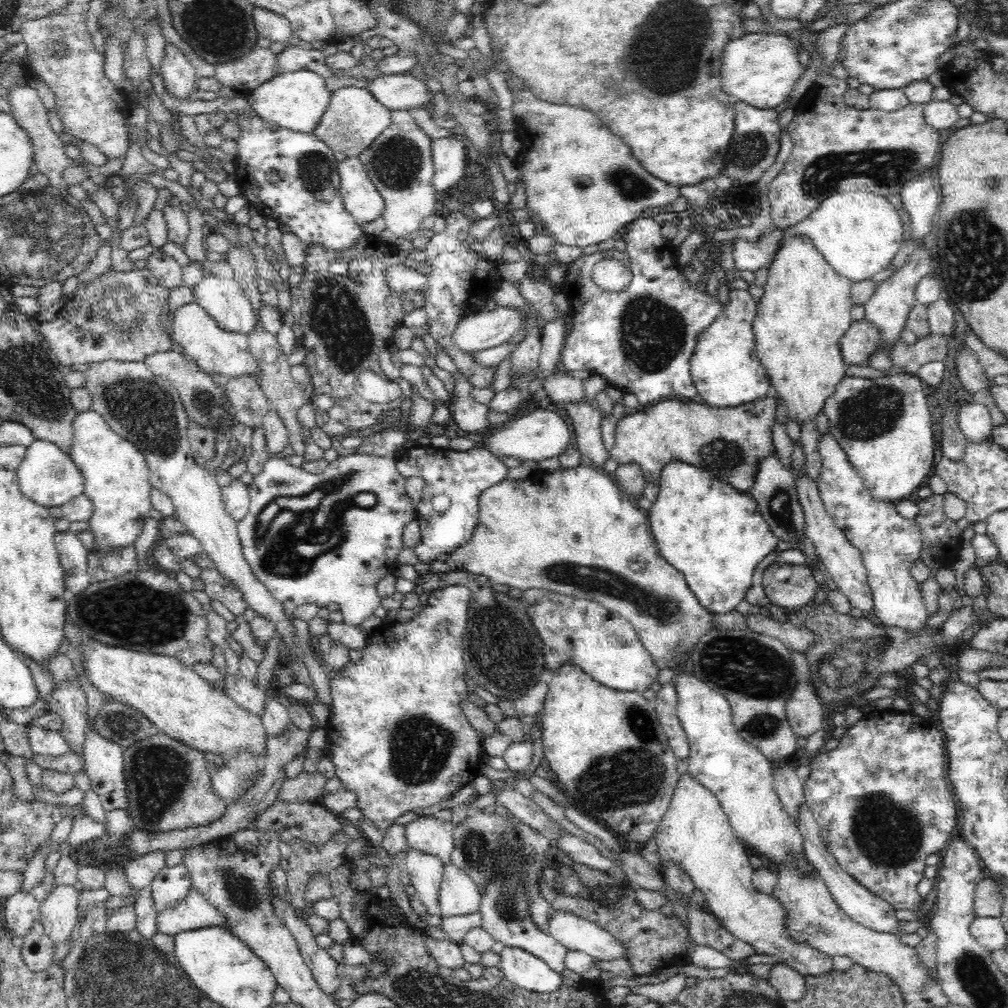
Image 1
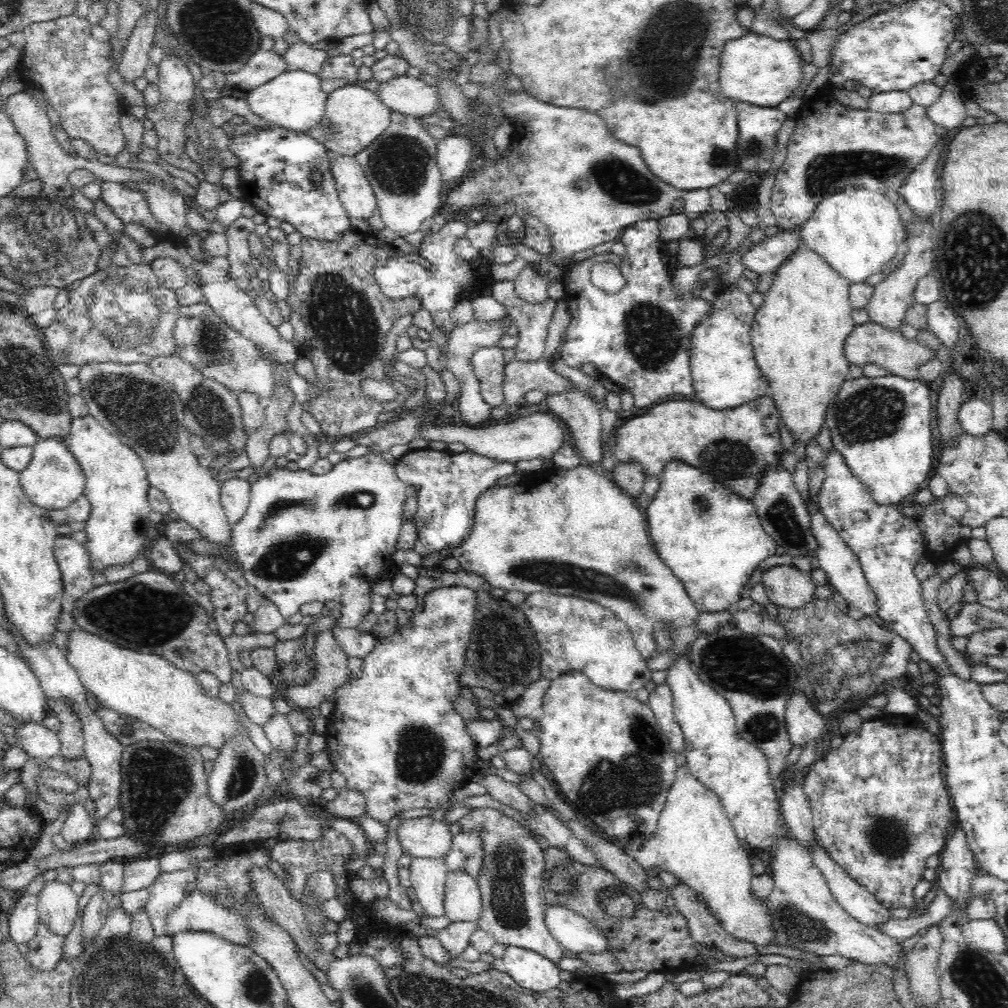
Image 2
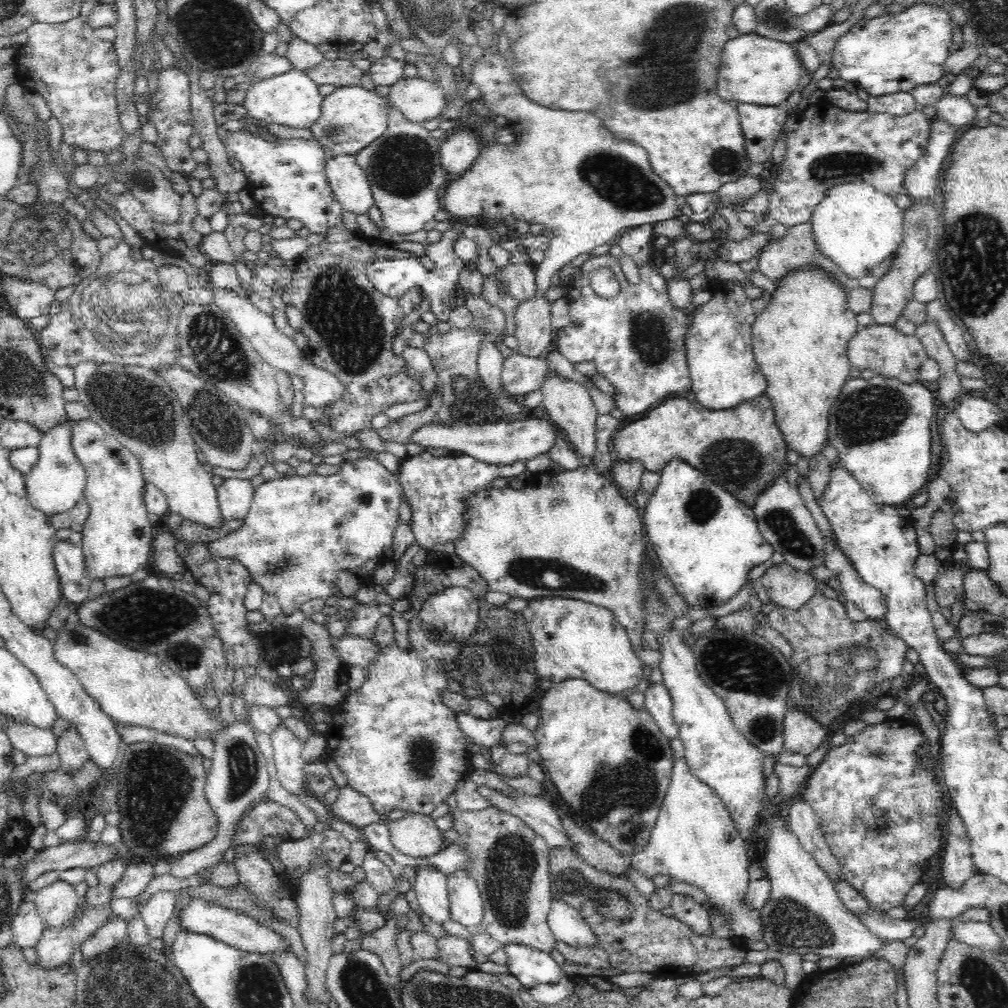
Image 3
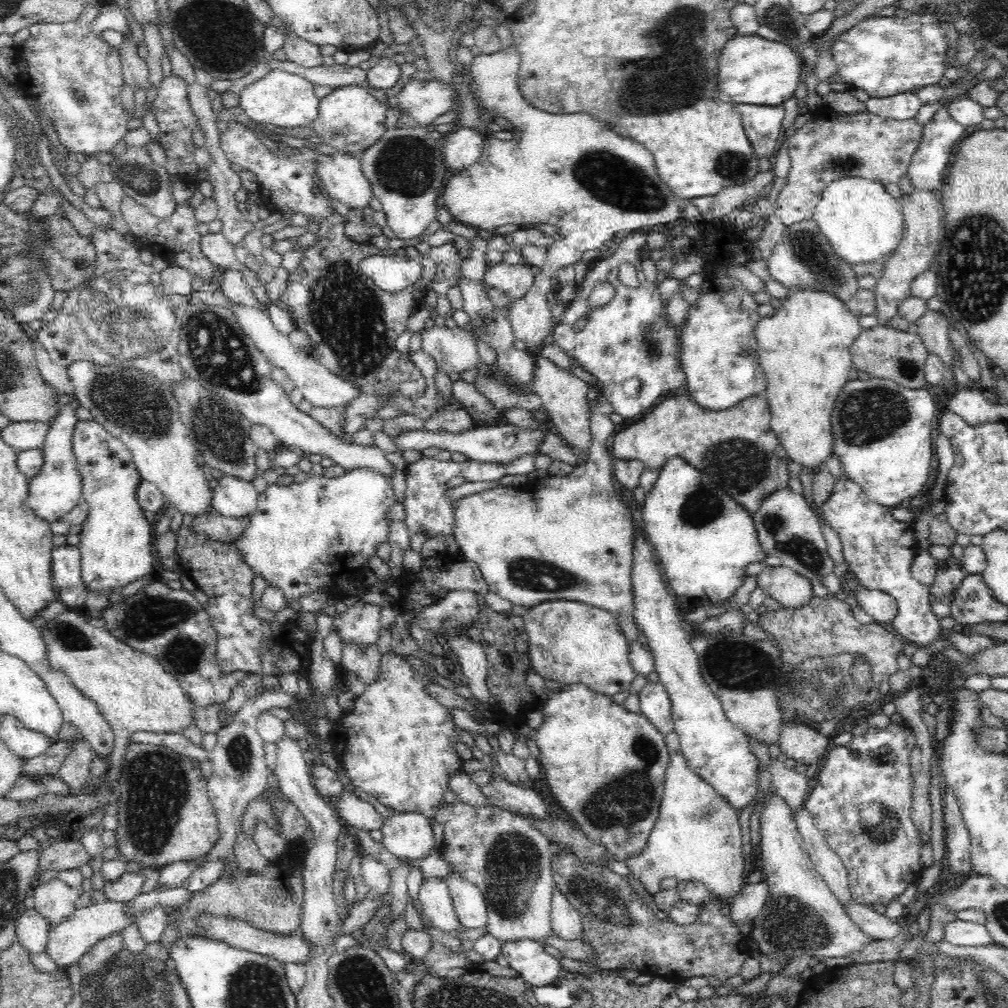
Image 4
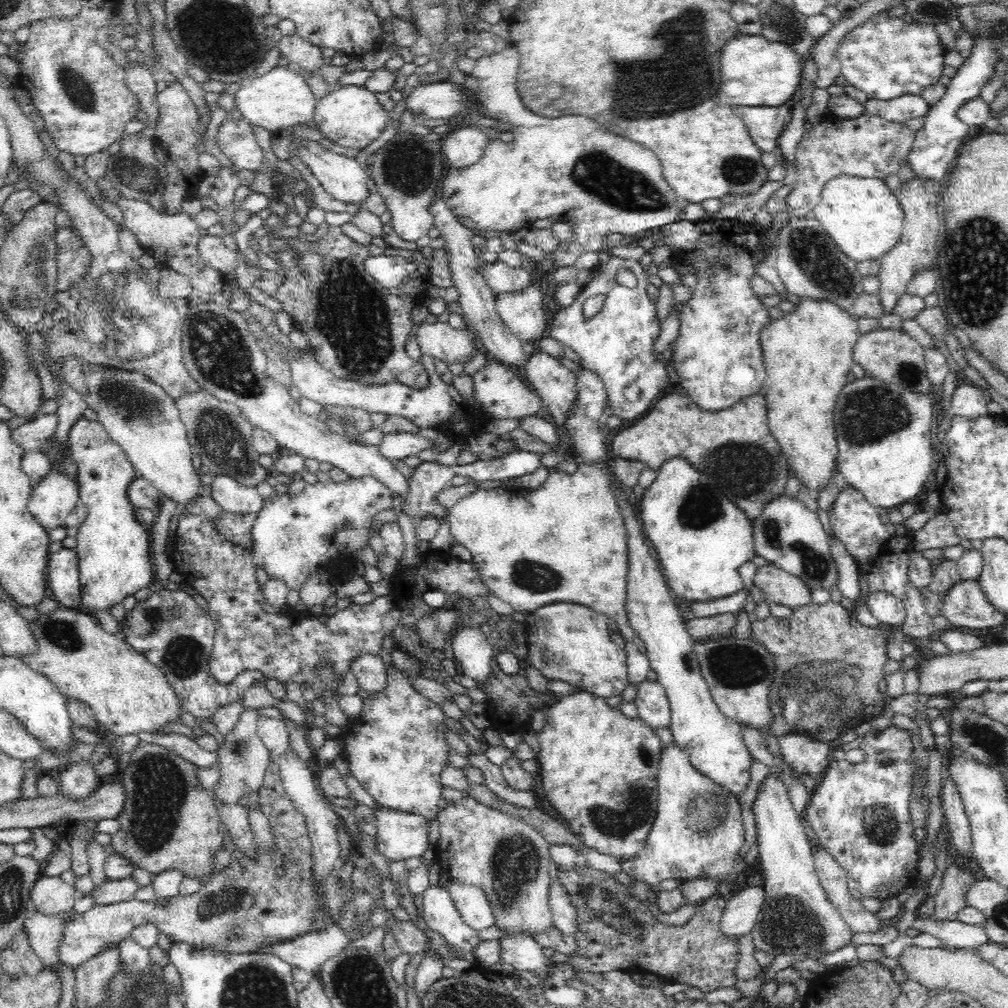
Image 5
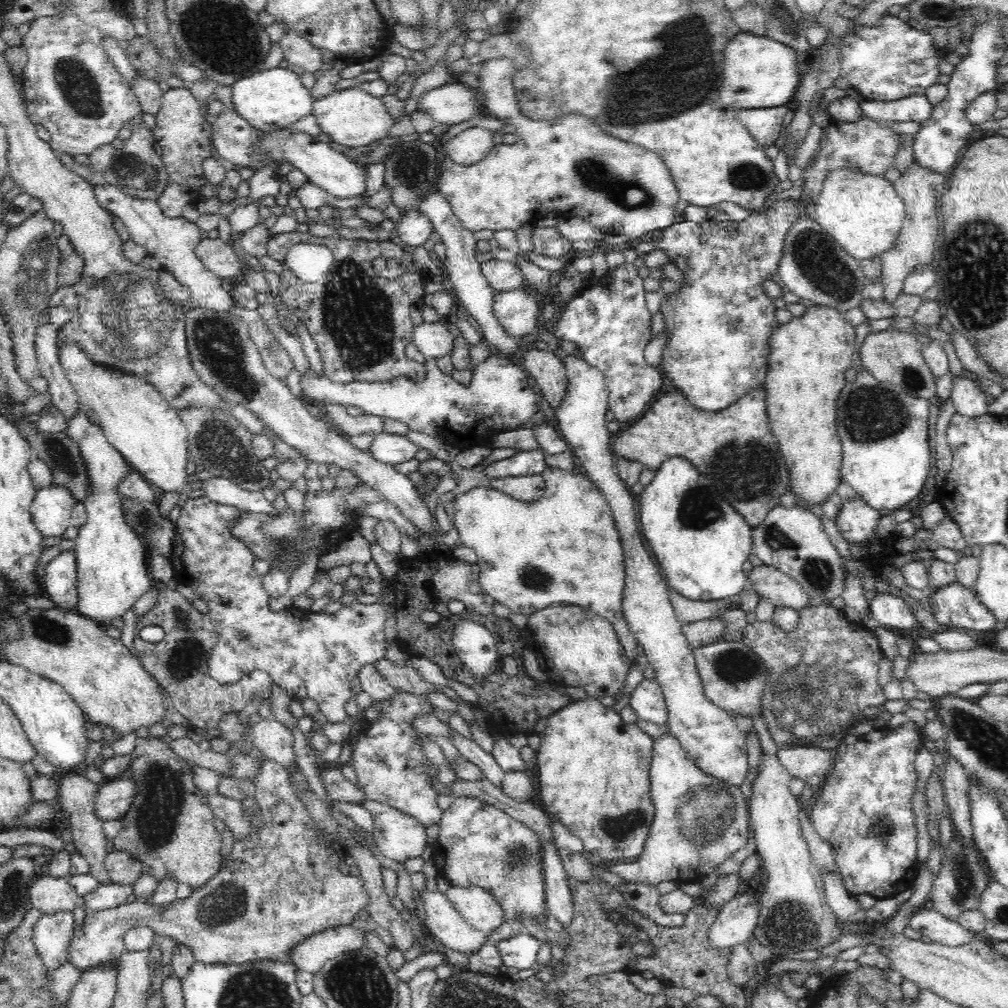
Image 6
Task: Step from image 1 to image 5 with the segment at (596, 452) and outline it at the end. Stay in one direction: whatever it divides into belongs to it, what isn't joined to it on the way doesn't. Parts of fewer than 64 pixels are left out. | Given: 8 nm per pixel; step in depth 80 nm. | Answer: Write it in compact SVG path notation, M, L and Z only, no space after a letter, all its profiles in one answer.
M542 351L531 355L524 366L524 373L530 381L531 389L541 398L543 406L550 412L554 422L562 431L562 420L566 418L566 412L574 406L576 383L574 373L566 369L558 359L543 353Z

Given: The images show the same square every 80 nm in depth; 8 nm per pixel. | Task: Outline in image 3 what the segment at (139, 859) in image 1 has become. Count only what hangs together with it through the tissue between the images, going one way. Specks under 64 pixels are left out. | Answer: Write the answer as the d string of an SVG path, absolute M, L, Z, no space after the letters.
M133 861L125 868L122 878L114 884L111 896L135 898L144 891L154 876L154 863L150 861Z

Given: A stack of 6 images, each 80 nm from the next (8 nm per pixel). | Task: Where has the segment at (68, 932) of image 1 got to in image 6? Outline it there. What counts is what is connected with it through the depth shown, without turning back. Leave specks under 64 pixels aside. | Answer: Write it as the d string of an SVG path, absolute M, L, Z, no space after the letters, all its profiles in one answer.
M43 871L31 883L28 891L29 903L32 908L40 909L42 913L55 913L62 911L73 911L82 904L79 894L64 877L53 877L46 875Z

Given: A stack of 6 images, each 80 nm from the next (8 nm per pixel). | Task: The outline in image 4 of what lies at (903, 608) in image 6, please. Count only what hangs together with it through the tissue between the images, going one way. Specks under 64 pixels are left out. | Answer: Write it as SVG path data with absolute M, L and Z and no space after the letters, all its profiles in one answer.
M862 583L854 584L852 594L859 606L875 623L892 623L898 614L898 607L893 596L876 589L867 589Z

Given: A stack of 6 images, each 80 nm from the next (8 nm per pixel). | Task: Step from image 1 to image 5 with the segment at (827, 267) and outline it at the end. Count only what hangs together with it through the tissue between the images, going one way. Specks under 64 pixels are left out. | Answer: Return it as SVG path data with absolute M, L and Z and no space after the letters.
M800 297L794 312L784 312L784 316L772 319L761 330L761 347L767 377L764 384L764 396L768 409L767 421L771 433L777 438L780 448L801 484L806 488L818 490L834 478L837 468L837 434L834 424L834 411L838 395L848 382L846 376L853 362L853 348L861 335L857 317L851 315L832 301Z

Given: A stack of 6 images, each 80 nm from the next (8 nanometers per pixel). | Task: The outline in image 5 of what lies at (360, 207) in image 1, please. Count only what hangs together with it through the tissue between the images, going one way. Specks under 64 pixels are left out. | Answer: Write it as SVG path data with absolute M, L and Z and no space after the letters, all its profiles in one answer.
M296 140L296 142L304 142L304 144L294 148L294 152L302 158L302 162L306 166L310 166L314 176L334 200L340 200L340 202L346 204L362 204L366 197L372 194L368 190L369 171L362 168L354 158L336 154L321 146L318 142L306 142L306 140Z

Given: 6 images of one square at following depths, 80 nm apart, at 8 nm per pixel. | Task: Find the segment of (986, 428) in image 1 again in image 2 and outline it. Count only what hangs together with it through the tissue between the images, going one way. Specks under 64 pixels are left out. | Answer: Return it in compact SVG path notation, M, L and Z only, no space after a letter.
M965 398L958 411L958 422L966 434L984 435L992 429L992 405L980 399Z

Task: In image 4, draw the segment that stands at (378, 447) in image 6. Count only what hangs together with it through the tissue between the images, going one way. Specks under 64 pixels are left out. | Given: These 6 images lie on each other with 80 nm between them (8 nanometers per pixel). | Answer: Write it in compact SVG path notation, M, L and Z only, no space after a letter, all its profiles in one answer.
M477 423L477 425L459 434L422 429L400 434L392 440L401 448L401 453L405 450L418 450L421 452L425 448L432 447L449 450L450 452L460 452L460 454L468 456L469 459L480 462L502 464L510 462L510 460L516 460L518 456L524 456L524 454L537 454L536 450L538 450L538 444L540 444L542 438L544 438L544 433L540 429L524 429L524 427L518 427L518 424L513 425L512 423L494 426Z

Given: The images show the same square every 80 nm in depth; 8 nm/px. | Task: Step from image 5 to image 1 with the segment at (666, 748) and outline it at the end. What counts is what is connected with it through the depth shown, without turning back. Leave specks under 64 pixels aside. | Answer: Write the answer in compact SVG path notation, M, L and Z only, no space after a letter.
M689 773L679 776L670 806L659 825L660 828L657 828L654 833L658 840L658 854L662 856L660 862L670 861L670 864L678 865L678 868L694 881L695 888L700 889L706 897L706 904L708 904L706 908L718 917L720 924L728 932L738 940L750 944L756 954L775 956L780 960L780 965L788 966L804 977L826 975L834 971L832 957L819 953L812 948L812 945L798 944L790 940L790 933L786 932L786 909L782 908L782 903L778 902L776 897L772 897L772 893L764 894L756 891L752 883L755 869L748 861L746 846L734 836L727 814L722 810L716 795L694 780Z

